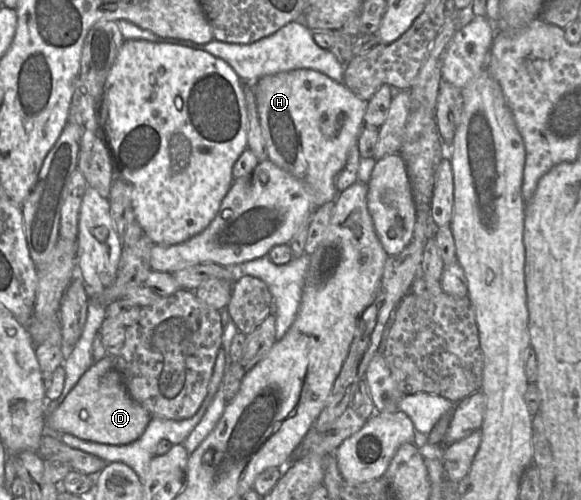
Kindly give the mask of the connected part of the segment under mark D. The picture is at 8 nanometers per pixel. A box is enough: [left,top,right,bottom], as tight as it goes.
[47,355,152,445]

